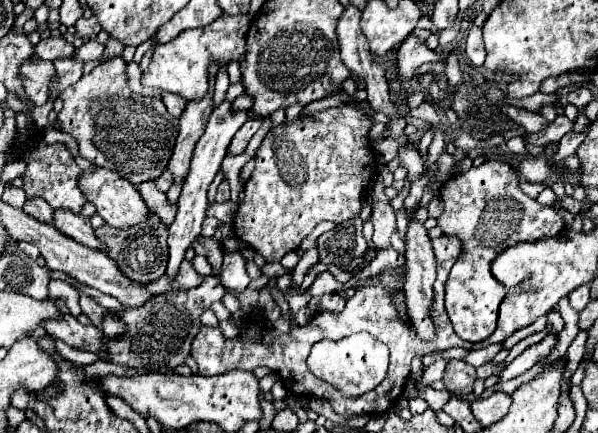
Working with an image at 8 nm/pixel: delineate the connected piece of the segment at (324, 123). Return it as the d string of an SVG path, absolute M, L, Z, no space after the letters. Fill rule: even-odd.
M349 103L273 127L253 157L255 169L251 179L245 183L245 197L233 219L235 237L251 245L265 257L265 261L281 261L285 253L295 251L301 245L301 241L317 227L317 223L331 219L335 223L343 223L359 217L361 201L365 199L367 185L373 179L377 163L367 137L369 129L371 121Z

